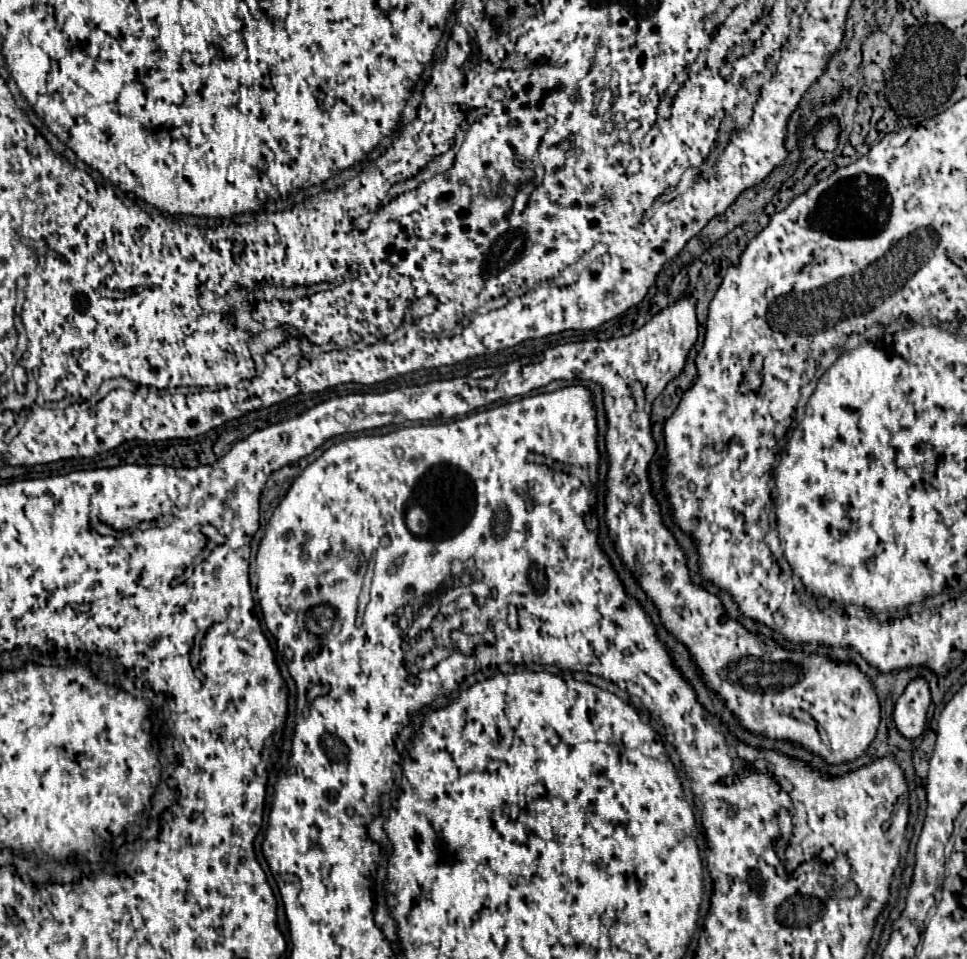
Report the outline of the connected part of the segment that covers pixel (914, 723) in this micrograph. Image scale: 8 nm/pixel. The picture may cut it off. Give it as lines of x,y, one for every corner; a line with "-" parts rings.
922,676
912,678
894,708
894,722
902,736
910,740
922,736
926,728
926,714
928,714
930,702
932,702
932,696
930,696
930,686
926,678

